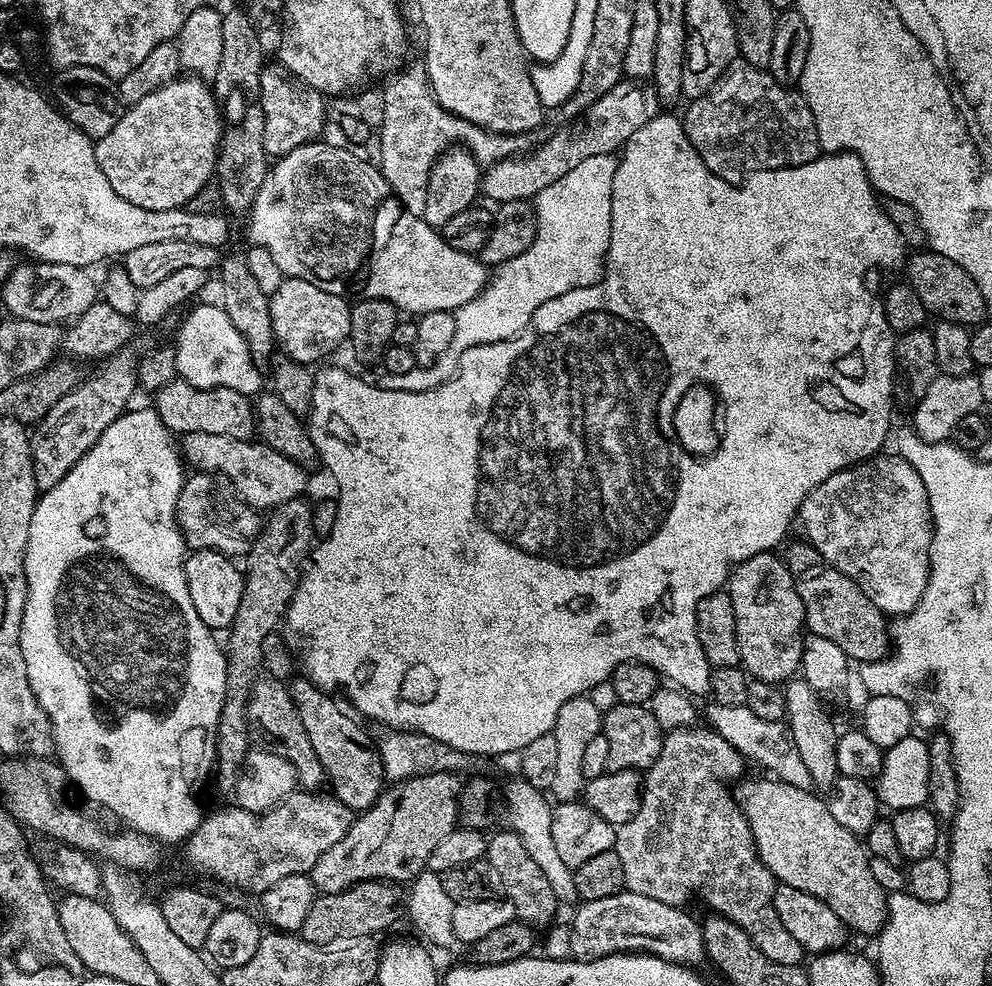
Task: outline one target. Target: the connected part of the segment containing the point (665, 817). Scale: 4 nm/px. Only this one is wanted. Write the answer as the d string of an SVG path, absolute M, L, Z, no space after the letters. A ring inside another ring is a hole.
M707 726L675 728L664 738L662 754L647 768L642 776L640 809L630 822L616 830L615 852L622 858L622 874L627 891L658 898L658 902L687 905L691 896L697 896L715 915L730 918L766 954L782 966L800 966L805 963L803 946L782 926L778 910L774 910L774 894L778 887L776 875L760 861L756 843L744 813L733 793L728 792L727 780L739 781L744 772L745 757L726 738Z

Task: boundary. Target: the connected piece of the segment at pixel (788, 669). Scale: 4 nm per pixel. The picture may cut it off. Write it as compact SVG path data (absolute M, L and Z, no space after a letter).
M775 551L754 554L737 564L728 574L726 590L734 602L734 626L738 638L740 664L753 680L783 685L801 671L803 642L806 635L802 598L794 586L787 564Z

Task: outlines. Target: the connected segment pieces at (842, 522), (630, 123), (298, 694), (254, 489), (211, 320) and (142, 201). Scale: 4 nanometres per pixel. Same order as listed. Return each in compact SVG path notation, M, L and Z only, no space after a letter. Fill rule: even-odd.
M877 454L863 464L843 468L826 482L822 482L802 502L798 513L799 523L804 523L807 543L822 554L831 568L837 568L850 578L889 617L905 616L918 606L922 590L928 581L928 551L932 541L932 515L928 505L926 486L918 478L918 470L910 466L899 454Z
M620 80L614 90L608 90L588 107L583 116L565 123L565 128L557 127L551 138L530 152L507 156L495 164L485 167L482 172L482 192L486 197L496 200L497 205L515 200L531 201L539 192L558 182L574 166L594 158L598 154L616 154L623 149L624 143L641 126L646 126L650 118L661 115L662 105L656 88L650 82L642 80Z
M308 682L303 683L291 685L292 701L296 703L298 715L302 718L302 726L306 726L306 738L310 738L310 746L314 746L318 762L322 762L327 783L332 783L331 795L352 809L353 813L364 812L386 788L380 749L374 740L368 737L367 730L359 724L361 721L355 715L347 716L328 697L331 695L325 689Z
M189 432L183 440L183 459L193 469L201 472L221 472L228 476L237 494L257 510L271 510L305 495L304 487L308 484L308 476L304 473L307 472L305 465L294 463L286 458L286 454L274 450L263 441L205 432Z
M219 303L200 304L187 309L188 317L176 336L176 375L195 388L225 388L238 390L238 394L255 397L265 387L261 369L254 366L246 338L238 334L238 326L230 322L226 310ZM264 384L264 385L263 385Z
M191 74L171 80L166 86L154 90L154 94L146 94L142 102L127 105L119 113L114 130L95 141L96 161L102 166L102 174L106 174L110 186L114 186L114 194L126 198L126 202L134 202L134 206L142 206L144 210L174 210L187 206L190 198L210 183L216 171L220 137L226 128L220 125L213 89L204 84L207 83L201 77Z

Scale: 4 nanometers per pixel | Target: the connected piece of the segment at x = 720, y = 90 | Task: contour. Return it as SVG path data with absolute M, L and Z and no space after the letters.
M735 60L710 91L687 106L689 108L682 112L684 133L690 138L694 150L698 150L702 162L706 162L709 170L719 176L727 177L732 174L728 172L751 174L762 170L793 168L821 155L814 114L806 102L804 93L787 84L779 84L771 72L755 68L745 60Z

